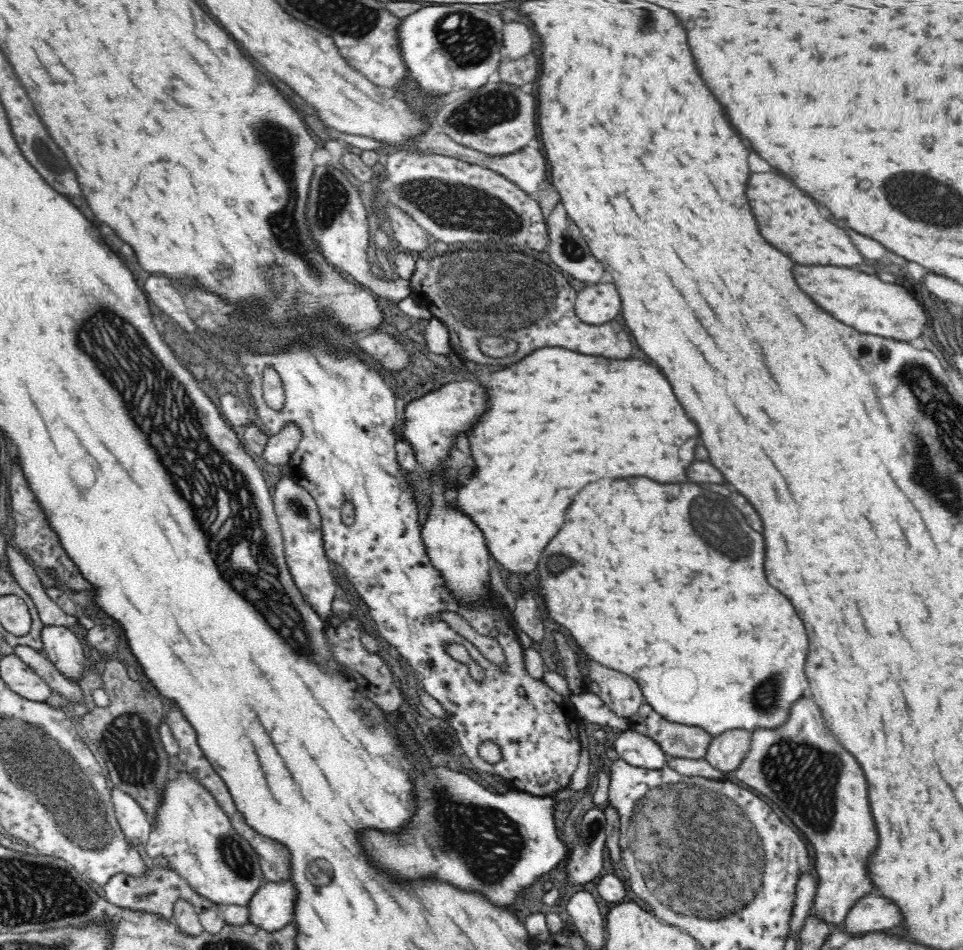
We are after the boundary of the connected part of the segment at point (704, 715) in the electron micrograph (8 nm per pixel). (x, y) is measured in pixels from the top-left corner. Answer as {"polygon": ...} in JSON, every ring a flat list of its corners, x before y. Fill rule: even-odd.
{"polygon":[[646,476,602,478,596,482,590,482,586,488,582,488,582,492,578,492,574,502,570,504,570,508,566,508,566,520,564,520,560,532,554,536,554,540,550,540,550,544,546,546,546,550,542,552,542,558,538,562,536,588,538,588,540,596,544,598,546,614,570,632,570,636,578,642,578,646,582,648,587,658,606,668,632,676,640,684,645,702,668,722,702,728,712,736,712,739,716,739,717,736,730,730,744,730,748,733,754,733,759,729,776,731,786,725,794,702,807,695,808,681,804,676,804,656,806,656,808,640,806,640,804,626,802,626,800,618,796,616,790,600,782,592,778,592,772,584,766,582,762,562,764,562,762,534,754,532,742,518,740,510,736,510,726,498,722,498,714,492,708,492,702,486,696,486,690,482,654,484,652,480,646,480]]}

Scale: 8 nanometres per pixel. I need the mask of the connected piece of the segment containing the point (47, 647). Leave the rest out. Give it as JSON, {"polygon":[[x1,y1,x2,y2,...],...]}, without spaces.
{"polygon":[[44,626,42,652,54,664,60,674,80,686,86,680,86,654,83,641,69,628]]}

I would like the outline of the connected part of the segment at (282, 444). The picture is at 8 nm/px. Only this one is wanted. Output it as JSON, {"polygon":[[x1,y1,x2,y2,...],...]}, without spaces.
{"polygon":[[285,422,277,433,271,435,261,456,273,464,287,464,292,453,298,448,300,440,302,427,298,427,298,423]]}

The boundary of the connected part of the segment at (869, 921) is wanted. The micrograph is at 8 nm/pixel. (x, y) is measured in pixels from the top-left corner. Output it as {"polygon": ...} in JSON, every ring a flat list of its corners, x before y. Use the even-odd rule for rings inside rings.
{"polygon":[[874,892,864,896,858,904,848,912,844,927,850,933,860,933,873,930,884,930,892,926,904,924,904,914,896,902]]}

